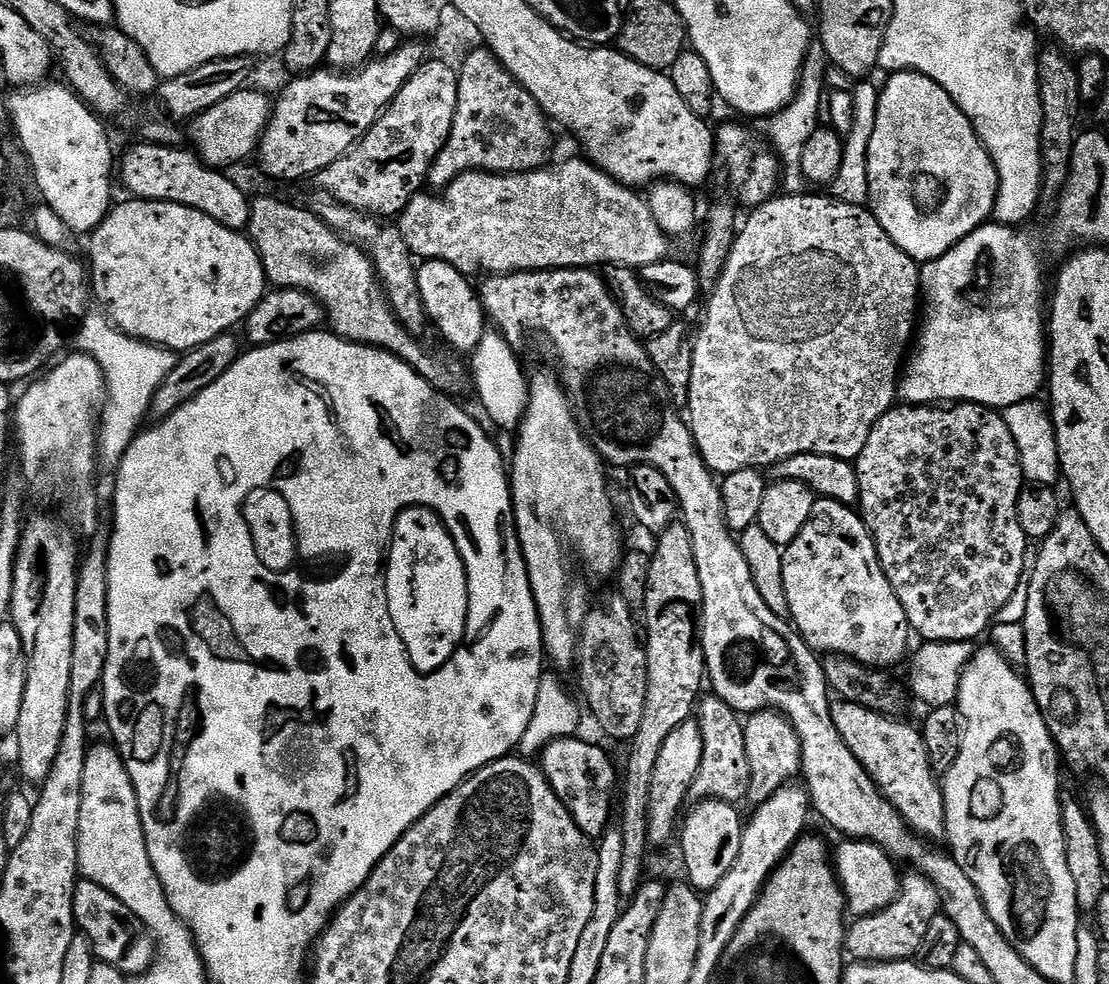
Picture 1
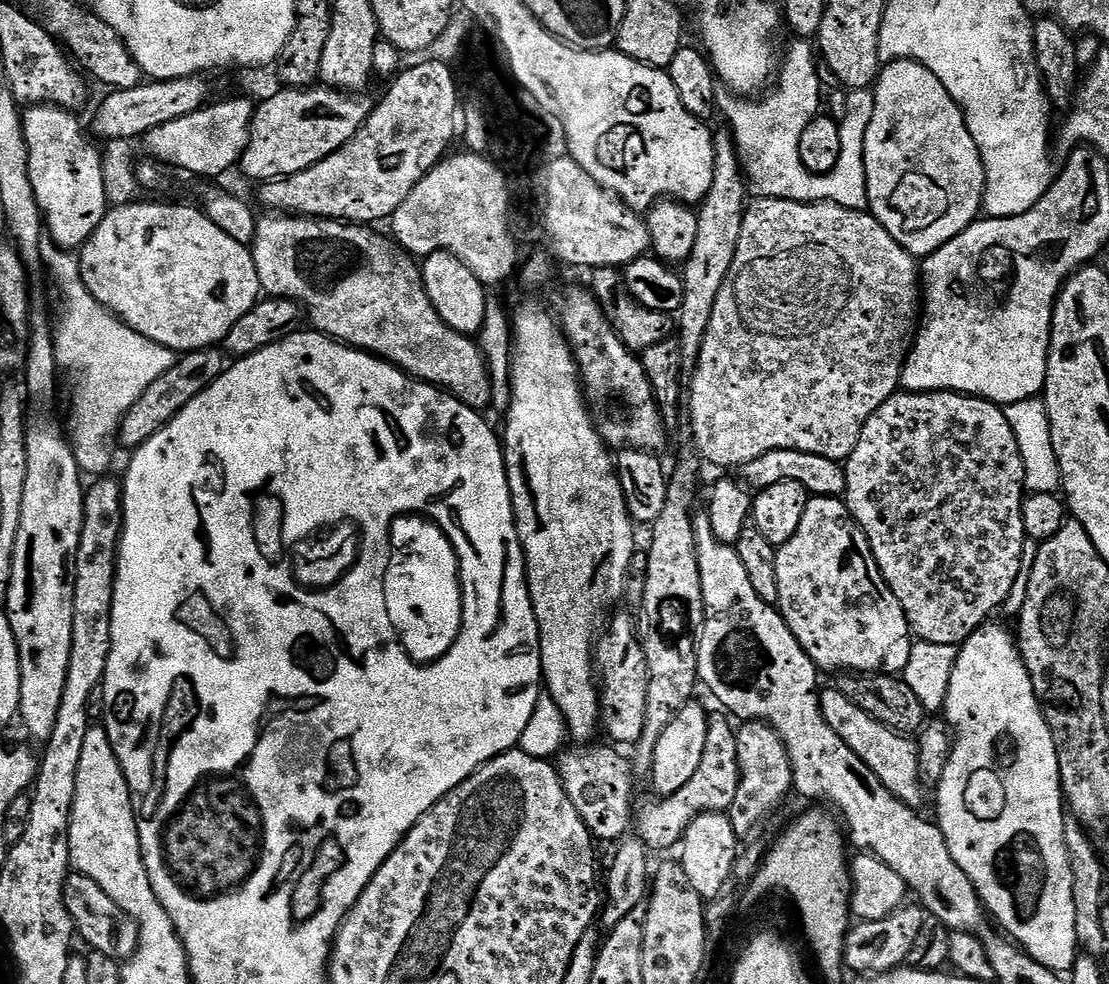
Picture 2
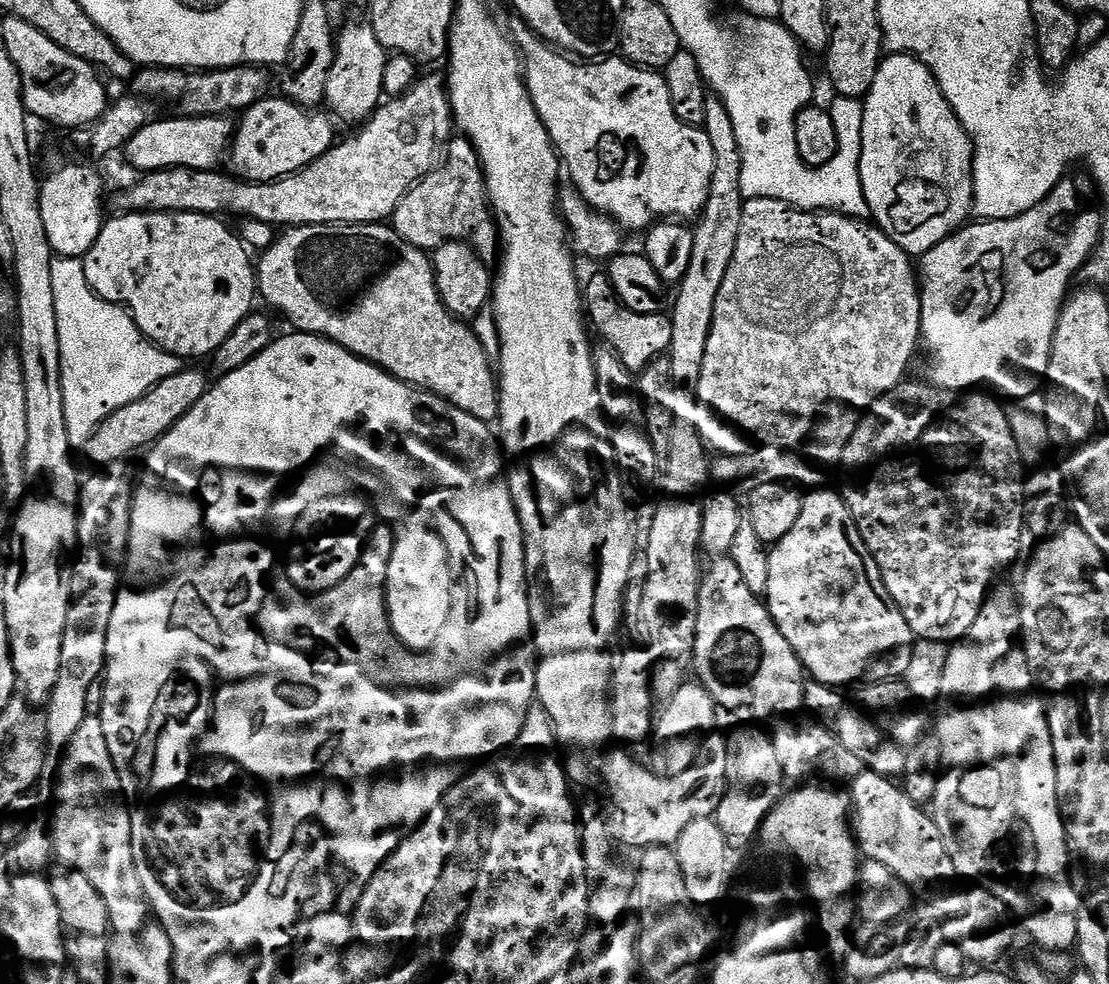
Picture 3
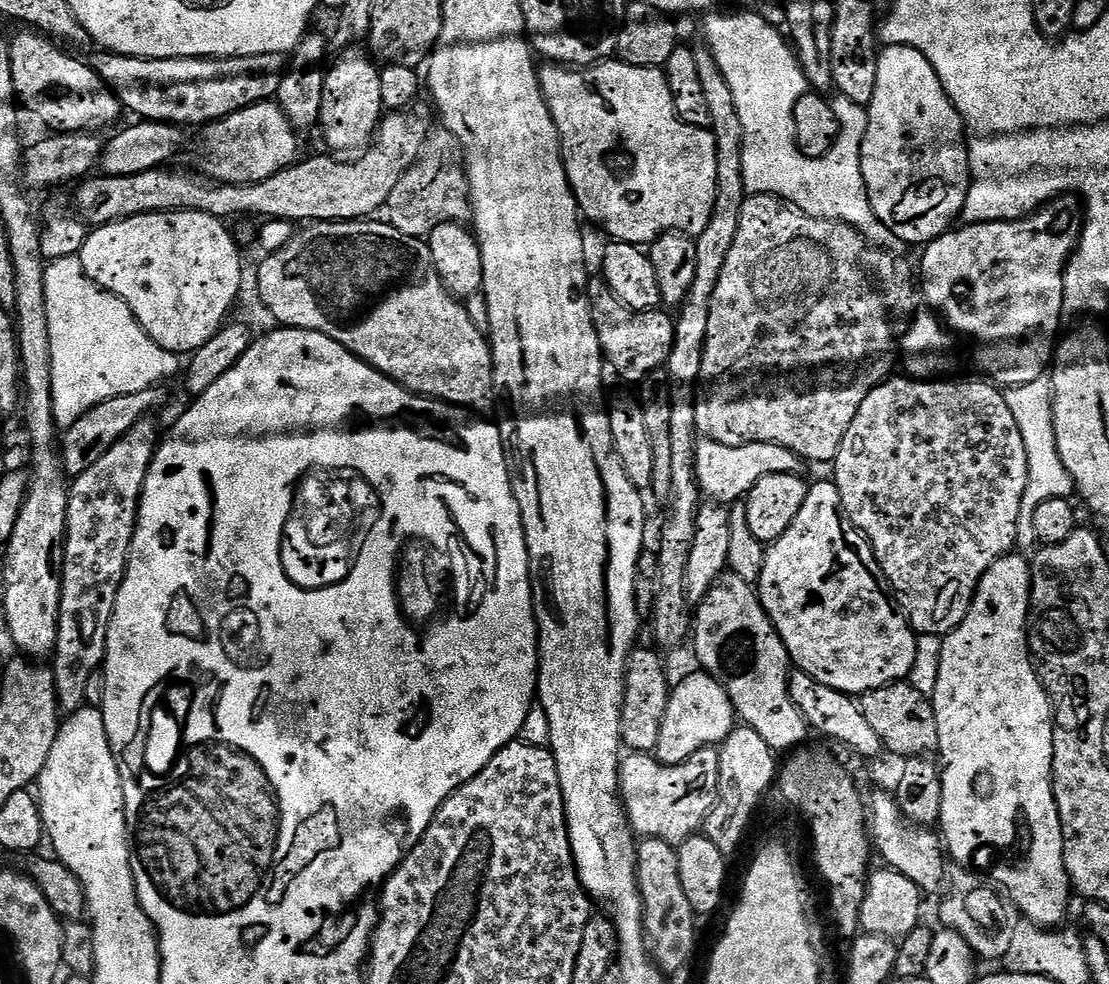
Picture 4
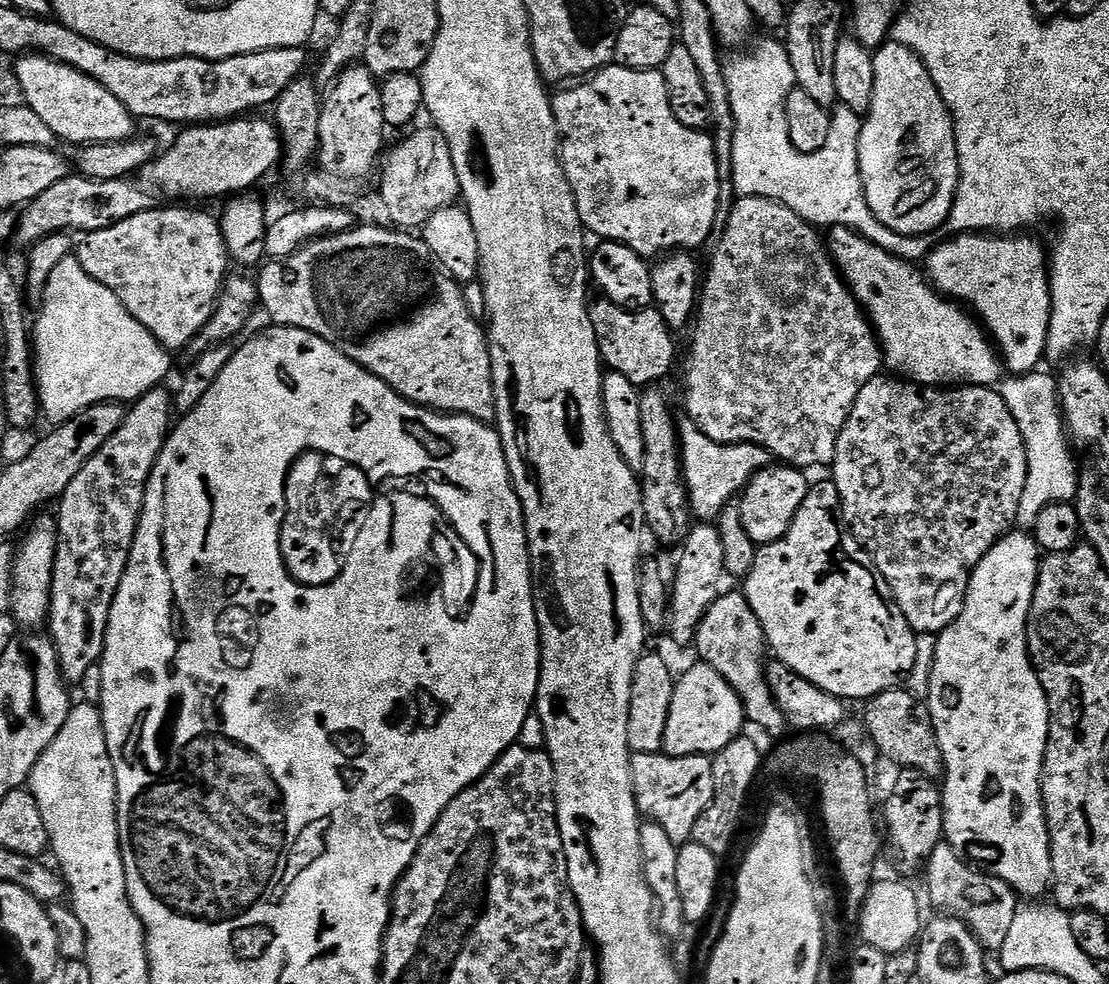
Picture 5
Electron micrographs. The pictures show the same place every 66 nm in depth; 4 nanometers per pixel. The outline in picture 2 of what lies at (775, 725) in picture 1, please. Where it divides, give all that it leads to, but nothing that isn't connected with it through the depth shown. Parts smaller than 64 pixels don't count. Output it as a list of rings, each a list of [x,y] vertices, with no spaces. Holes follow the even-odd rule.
[[[749,720],[741,723],[736,728],[736,741],[738,742],[738,770],[740,771],[738,794],[734,794],[734,802],[728,808],[726,815],[730,826],[734,826],[736,837],[744,838],[744,836],[750,835],[783,802],[787,792],[793,791],[792,763],[780,735],[762,720]]]

